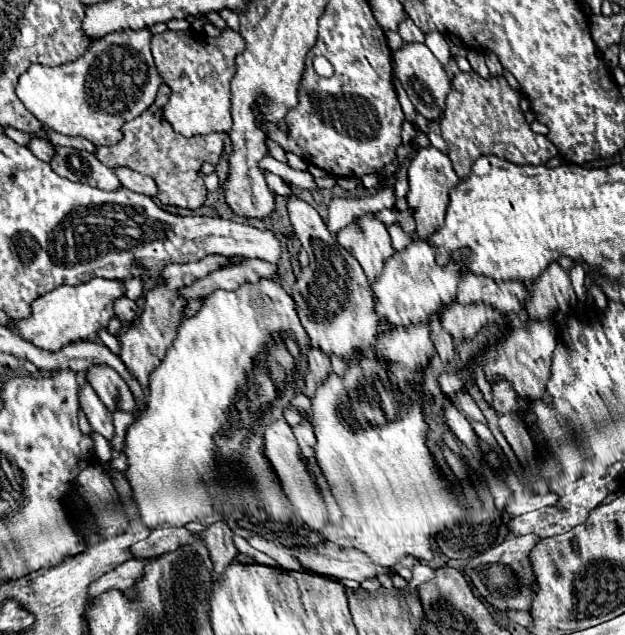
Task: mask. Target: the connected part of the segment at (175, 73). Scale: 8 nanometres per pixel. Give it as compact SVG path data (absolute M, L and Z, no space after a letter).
M232 28L222 30L220 36L212 38L196 30L172 32L152 36L152 56L164 84L170 86L170 102L164 108L164 118L182 136L230 132L230 80L236 72L236 56L244 50L244 38Z

